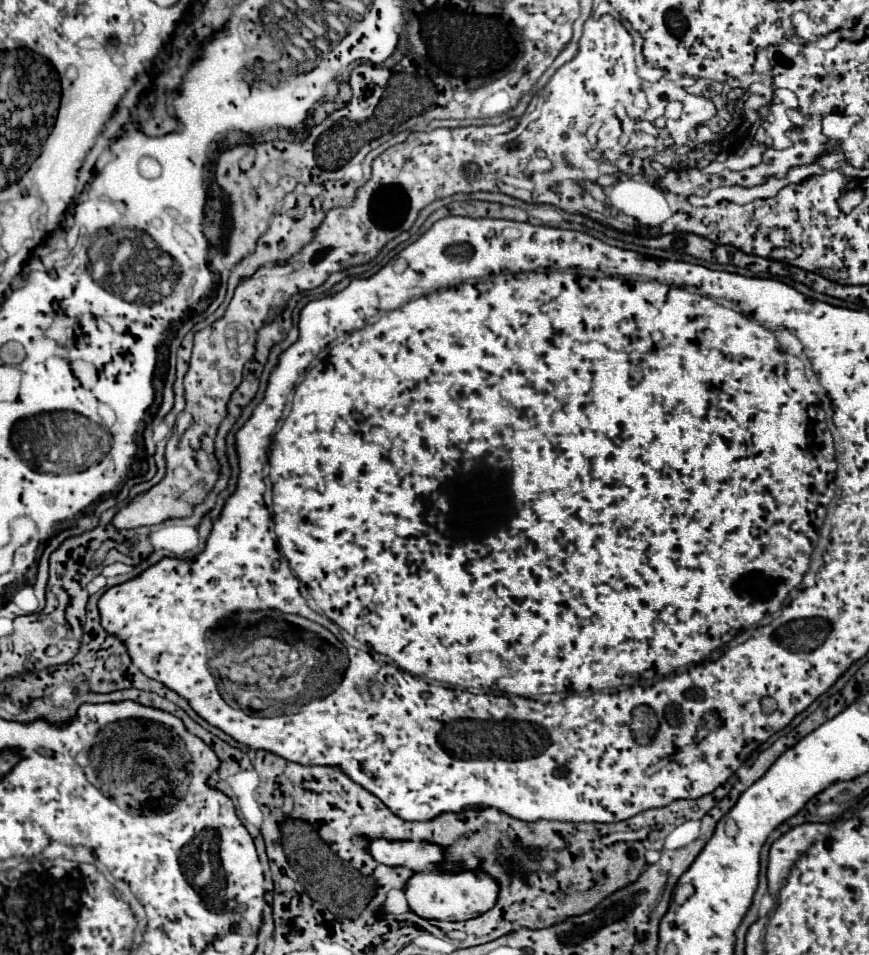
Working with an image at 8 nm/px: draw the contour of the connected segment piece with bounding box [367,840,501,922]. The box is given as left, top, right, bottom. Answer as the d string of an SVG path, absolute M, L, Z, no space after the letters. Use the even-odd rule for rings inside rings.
M371 840L367 846L371 858L385 866L405 866L411 868L413 874L405 884L405 898L409 902L409 910L423 920L441 920L441 922L467 922L489 912L499 898L499 882L479 868L463 868L457 872L443 872L439 864L445 862L445 852L439 844L399 844L399 840Z

